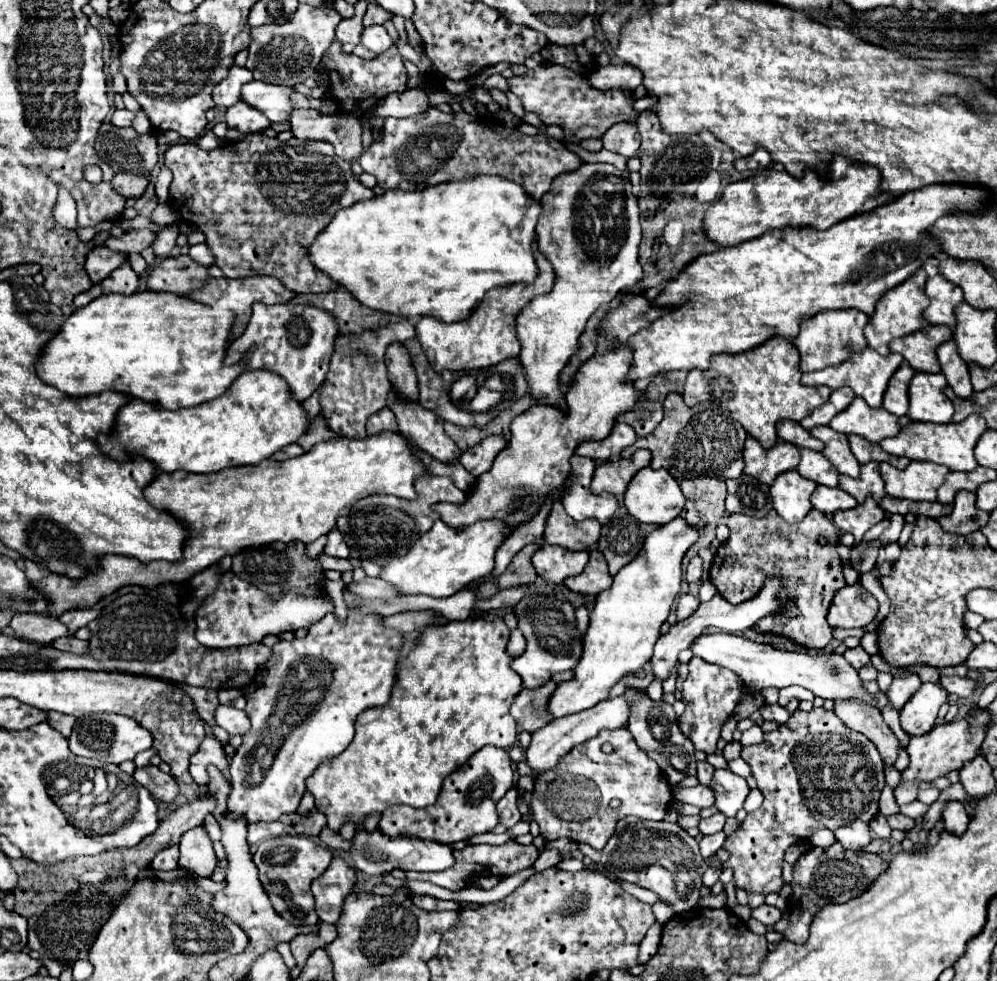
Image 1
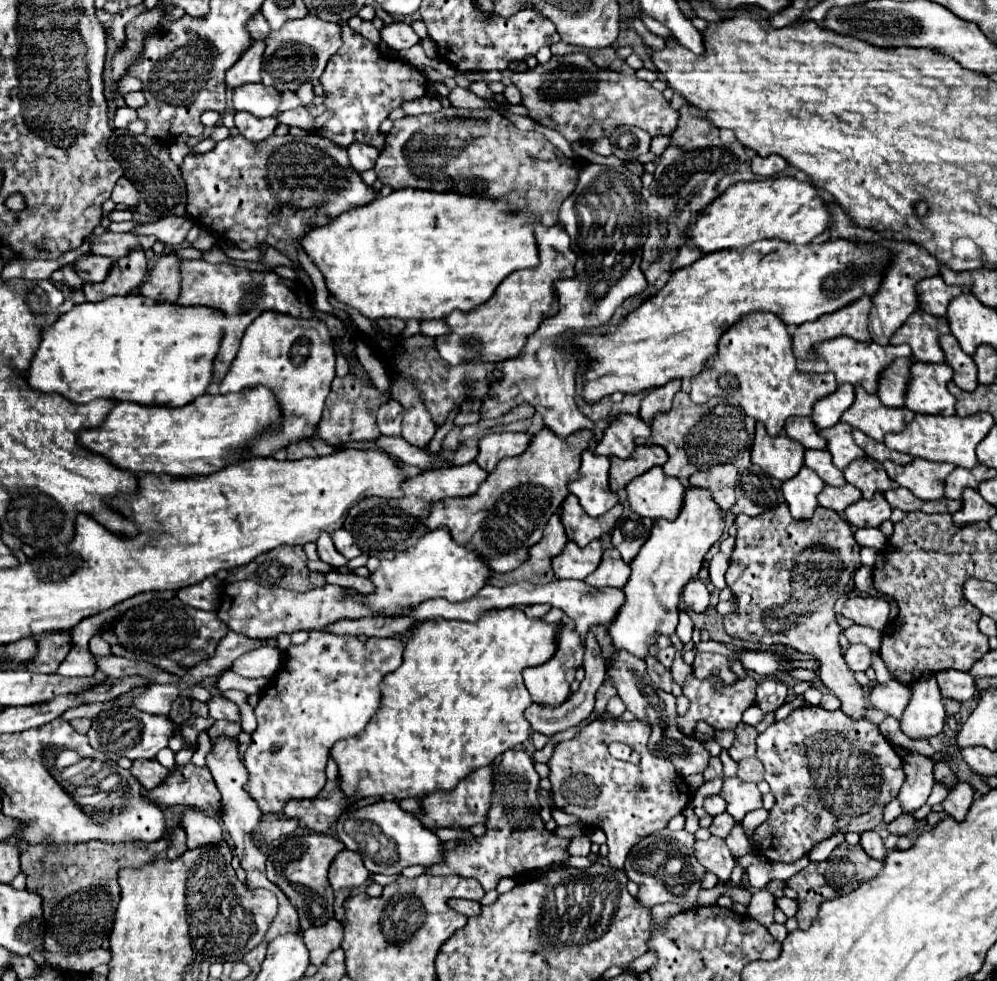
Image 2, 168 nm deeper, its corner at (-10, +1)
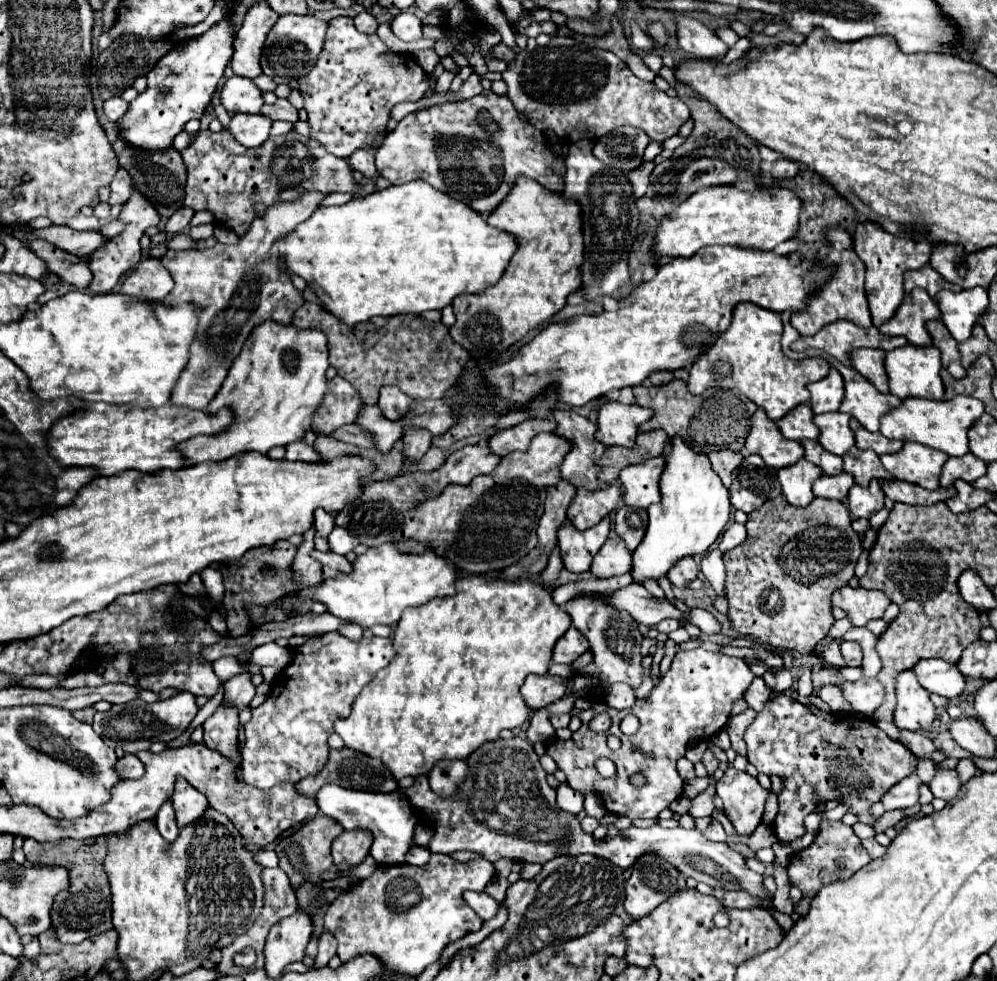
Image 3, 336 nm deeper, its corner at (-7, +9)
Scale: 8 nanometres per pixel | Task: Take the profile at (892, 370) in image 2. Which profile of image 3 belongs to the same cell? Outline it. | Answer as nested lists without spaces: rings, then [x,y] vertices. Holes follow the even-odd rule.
[[[857,350],[857,354],[853,354],[853,366],[881,394],[889,394],[887,370],[885,370],[885,350]]]

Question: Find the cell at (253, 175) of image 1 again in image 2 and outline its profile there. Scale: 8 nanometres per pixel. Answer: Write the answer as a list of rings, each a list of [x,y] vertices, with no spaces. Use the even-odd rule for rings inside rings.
[[[320,134],[272,136],[260,146],[228,136],[210,152],[186,156],[180,170],[188,190],[186,214],[196,224],[242,250],[266,244],[290,260],[298,260],[294,240],[304,232],[376,198],[376,192],[348,166],[348,152],[336,150]]]

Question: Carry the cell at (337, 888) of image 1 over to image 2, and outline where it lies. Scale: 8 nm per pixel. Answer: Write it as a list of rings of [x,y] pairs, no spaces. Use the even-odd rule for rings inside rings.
[[[344,848],[336,856],[336,860],[330,866],[330,884],[332,884],[334,896],[336,896],[336,902],[334,902],[336,918],[344,918],[344,902],[348,900],[348,896],[354,888],[360,888],[362,884],[366,884],[368,876],[370,876],[370,872],[362,864],[360,854]]]

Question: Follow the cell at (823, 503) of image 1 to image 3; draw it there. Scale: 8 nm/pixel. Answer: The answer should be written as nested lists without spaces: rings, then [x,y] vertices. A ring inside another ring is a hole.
[[[841,472],[839,476],[821,476],[813,484],[813,494],[821,496],[821,498],[831,498],[831,500],[845,502],[847,492],[851,490],[853,484],[855,484],[855,480],[847,472]]]

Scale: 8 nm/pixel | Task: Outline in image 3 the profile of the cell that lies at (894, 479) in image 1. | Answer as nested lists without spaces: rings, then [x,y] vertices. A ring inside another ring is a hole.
[[[907,442],[897,454],[881,456],[885,470],[893,474],[897,480],[905,480],[917,484],[925,490],[937,490],[943,464],[947,462],[945,452],[937,452],[923,444]]]

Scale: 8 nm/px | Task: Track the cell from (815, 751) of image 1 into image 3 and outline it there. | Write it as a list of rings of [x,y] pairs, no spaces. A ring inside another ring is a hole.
[[[787,694],[775,696],[753,720],[749,730],[745,732],[745,742],[749,746],[749,762],[763,774],[777,774],[785,780],[785,788],[779,794],[779,812],[773,822],[775,836],[781,842],[793,842],[805,834],[805,816],[815,812],[817,802],[839,800],[847,804],[851,814],[861,816],[869,812],[869,808],[883,798],[883,794],[909,776],[915,768],[919,758],[901,742],[891,740],[881,728],[877,728],[871,720],[857,718],[857,716],[837,716],[827,710],[817,708],[811,712],[807,704],[793,700]]]

